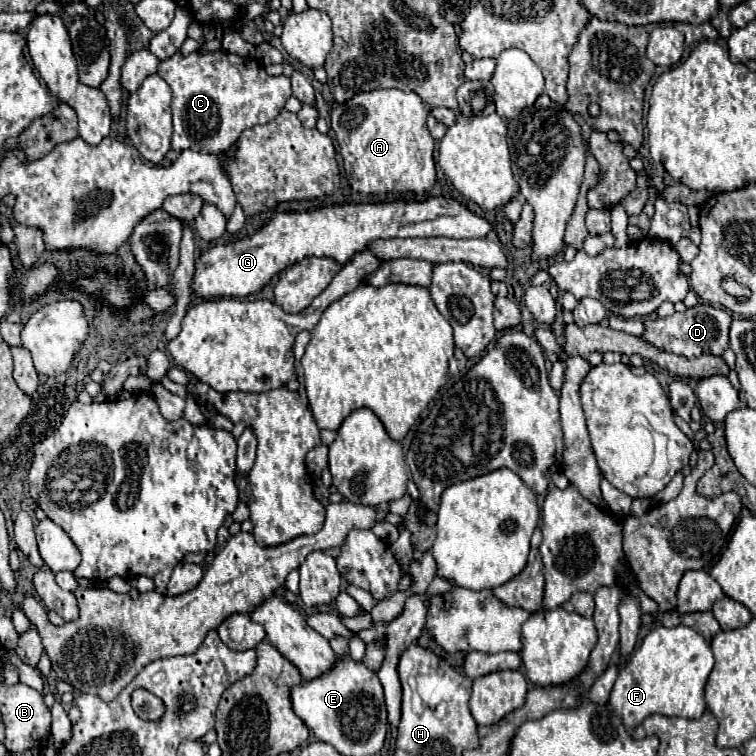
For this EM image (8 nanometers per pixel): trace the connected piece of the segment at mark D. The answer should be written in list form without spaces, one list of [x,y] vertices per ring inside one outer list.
[[[699,303],[695,307],[689,307],[685,313],[675,313],[665,319],[649,319],[645,321],[645,335],[643,339],[653,343],[655,347],[663,347],[665,351],[675,351],[685,357],[699,357],[703,353],[723,355],[723,351],[729,347],[729,323],[731,315],[729,311],[713,305]]]

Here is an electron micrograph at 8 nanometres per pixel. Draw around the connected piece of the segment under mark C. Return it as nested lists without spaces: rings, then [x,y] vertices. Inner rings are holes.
[[[217,51],[217,53],[191,53],[187,57],[181,57],[179,53],[173,55],[167,61],[159,63],[159,77],[163,77],[171,91],[173,91],[173,141],[171,147],[175,151],[183,149],[193,149],[201,153],[221,153],[227,151],[239,135],[255,125],[269,123],[271,119],[277,117],[277,111],[285,105],[287,97],[291,97],[291,81],[285,75],[271,77],[265,73],[265,67],[251,57],[239,57],[233,53]]]

